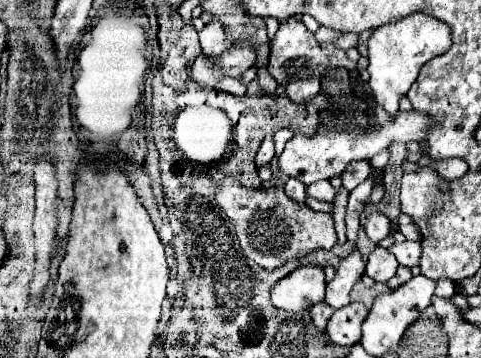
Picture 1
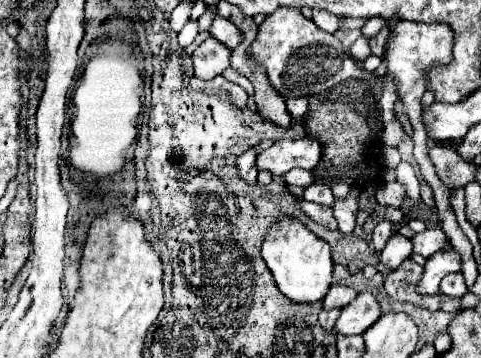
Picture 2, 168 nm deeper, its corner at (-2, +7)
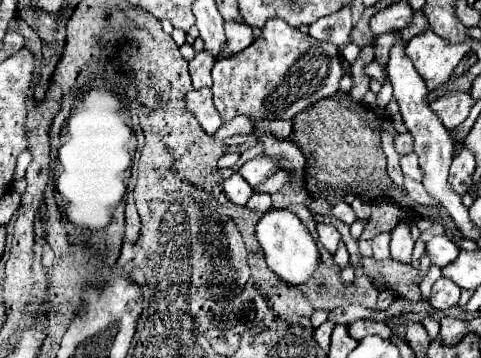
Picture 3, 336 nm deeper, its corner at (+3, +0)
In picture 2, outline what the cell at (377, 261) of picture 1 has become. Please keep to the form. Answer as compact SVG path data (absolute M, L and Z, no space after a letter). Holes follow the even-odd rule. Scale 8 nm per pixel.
M393 234L393 236L387 240L385 248L379 252L379 260L381 260L383 266L395 270L395 268L399 268L399 264L401 264L405 258L411 256L411 250L413 250L413 248L411 248L409 238L405 238L405 236L401 236L401 234Z

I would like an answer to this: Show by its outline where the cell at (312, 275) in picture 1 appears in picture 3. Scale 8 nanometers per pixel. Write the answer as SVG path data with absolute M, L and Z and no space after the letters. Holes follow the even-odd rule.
M270 209L268 213L264 213L264 217L256 223L256 239L264 249L270 271L274 271L280 279L284 279L290 285L300 285L308 281L318 269L320 253L316 243L308 229L300 223L300 219L288 209Z

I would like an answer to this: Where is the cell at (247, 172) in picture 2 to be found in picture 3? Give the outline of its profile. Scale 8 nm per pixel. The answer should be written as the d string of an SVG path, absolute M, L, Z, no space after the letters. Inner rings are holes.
M234 173L230 179L224 181L224 195L228 201L232 201L234 205L242 207L246 205L246 201L252 195L252 187L248 183L244 183L244 179L240 179L238 173Z

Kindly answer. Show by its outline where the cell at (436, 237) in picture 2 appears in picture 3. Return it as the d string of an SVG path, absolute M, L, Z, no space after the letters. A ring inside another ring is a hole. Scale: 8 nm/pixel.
M438 235L438 237L434 237L434 239L430 239L426 243L426 253L430 255L432 265L446 267L446 265L450 265L458 257L460 249L446 235Z

